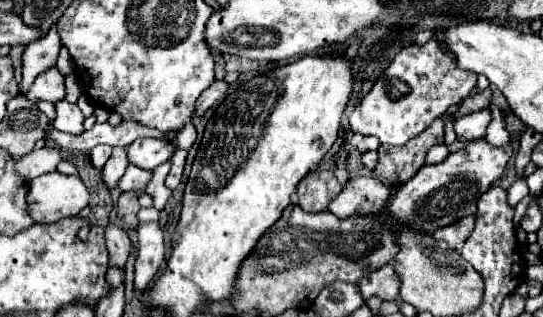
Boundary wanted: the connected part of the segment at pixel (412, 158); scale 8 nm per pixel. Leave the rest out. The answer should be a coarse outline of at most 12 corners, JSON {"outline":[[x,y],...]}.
{"outline":[[442,117],[402,147],[380,145],[374,175],[404,185],[444,143]]}

